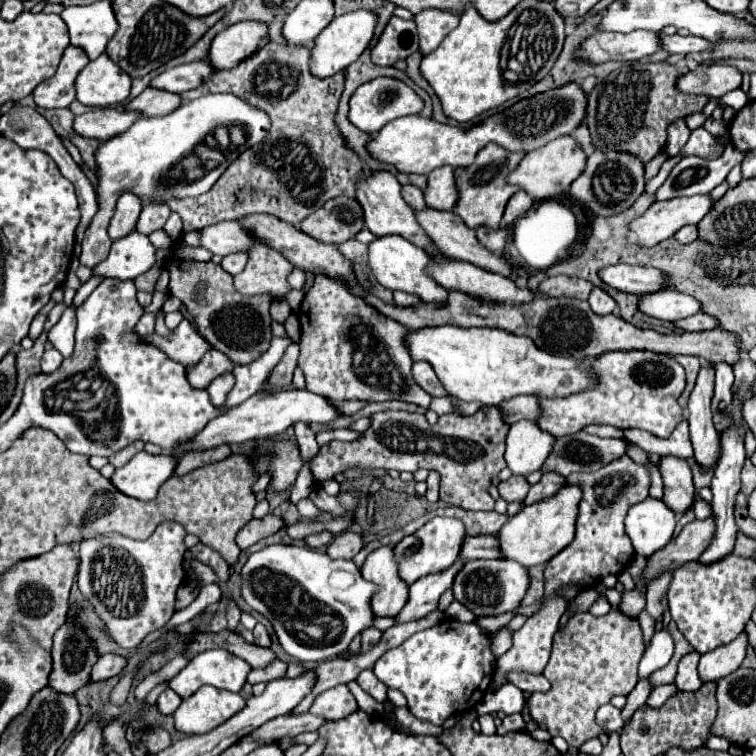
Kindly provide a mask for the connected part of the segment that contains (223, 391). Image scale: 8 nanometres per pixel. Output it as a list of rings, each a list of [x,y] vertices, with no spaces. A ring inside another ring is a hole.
[[[222,373],[220,377],[216,377],[210,385],[208,385],[208,395],[214,407],[224,407],[226,403],[226,395],[230,393],[230,389],[234,387],[234,375],[232,373]]]

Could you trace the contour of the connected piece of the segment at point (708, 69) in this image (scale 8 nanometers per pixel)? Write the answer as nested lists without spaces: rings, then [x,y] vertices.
[[[700,65],[696,71],[690,71],[678,81],[678,89],[684,93],[706,95],[720,99],[728,91],[734,91],[742,85],[742,73],[730,65]]]

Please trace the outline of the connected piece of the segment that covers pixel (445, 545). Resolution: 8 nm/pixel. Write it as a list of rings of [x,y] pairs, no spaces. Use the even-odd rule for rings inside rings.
[[[452,517],[430,519],[416,533],[404,537],[396,545],[394,557],[396,557],[398,567],[400,567],[400,577],[408,585],[412,585],[416,579],[424,577],[426,573],[438,573],[440,569],[448,569],[448,565],[452,565],[458,559],[464,537],[466,537],[466,529],[464,529],[464,523],[460,519],[452,519]]]

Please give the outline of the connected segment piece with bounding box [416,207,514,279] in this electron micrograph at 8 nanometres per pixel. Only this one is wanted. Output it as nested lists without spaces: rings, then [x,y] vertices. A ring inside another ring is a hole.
[[[426,207],[426,209],[422,209],[420,213],[416,213],[418,217],[418,221],[420,221],[420,225],[424,227],[424,231],[432,237],[432,241],[436,241],[436,245],[448,255],[448,257],[452,257],[452,259],[456,259],[456,261],[464,261],[464,263],[472,263],[472,265],[476,265],[476,267],[480,267],[480,269],[484,269],[484,271],[490,271],[490,273],[498,273],[498,275],[504,275],[504,277],[514,277],[514,271],[512,271],[512,267],[510,267],[510,263],[504,259],[504,257],[500,257],[500,255],[494,255],[494,253],[490,253],[484,245],[480,245],[478,243],[478,239],[476,239],[476,231],[474,229],[468,229],[466,225],[464,225],[464,221],[456,215],[456,213],[452,213],[452,211],[436,211],[436,209],[432,209],[432,207]]]

